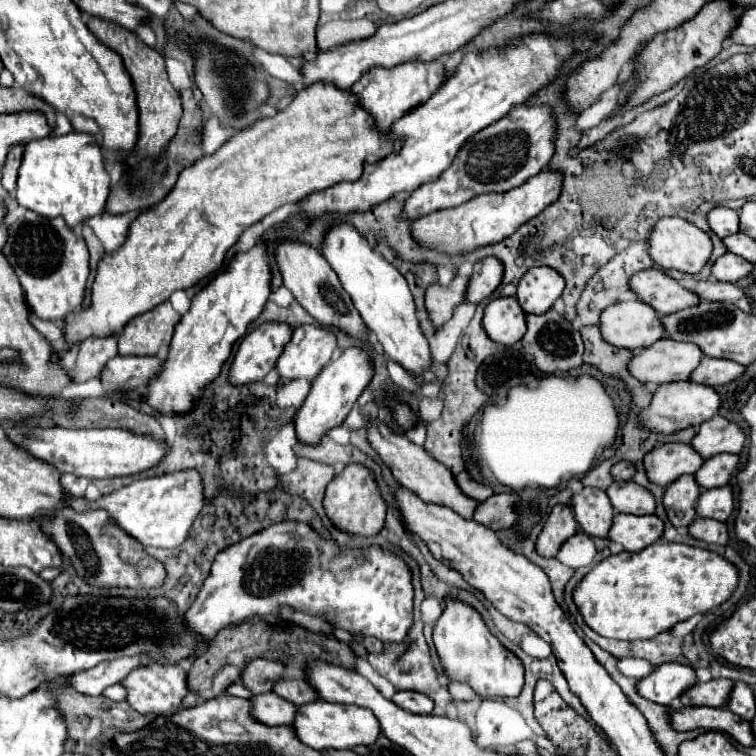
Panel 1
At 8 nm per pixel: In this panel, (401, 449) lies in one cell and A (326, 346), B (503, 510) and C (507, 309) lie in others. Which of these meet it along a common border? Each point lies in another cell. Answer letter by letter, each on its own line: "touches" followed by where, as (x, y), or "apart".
A: apart
B: touches (473, 509)
C: apart

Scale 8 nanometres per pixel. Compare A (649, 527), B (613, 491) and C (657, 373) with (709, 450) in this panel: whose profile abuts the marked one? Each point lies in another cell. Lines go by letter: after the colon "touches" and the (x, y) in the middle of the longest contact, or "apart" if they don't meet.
A: apart
B: apart
C: apart

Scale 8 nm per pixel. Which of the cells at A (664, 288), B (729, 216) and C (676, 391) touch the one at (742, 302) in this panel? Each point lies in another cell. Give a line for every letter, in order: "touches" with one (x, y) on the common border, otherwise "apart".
A: touches (696, 295)
B: apart
C: apart

